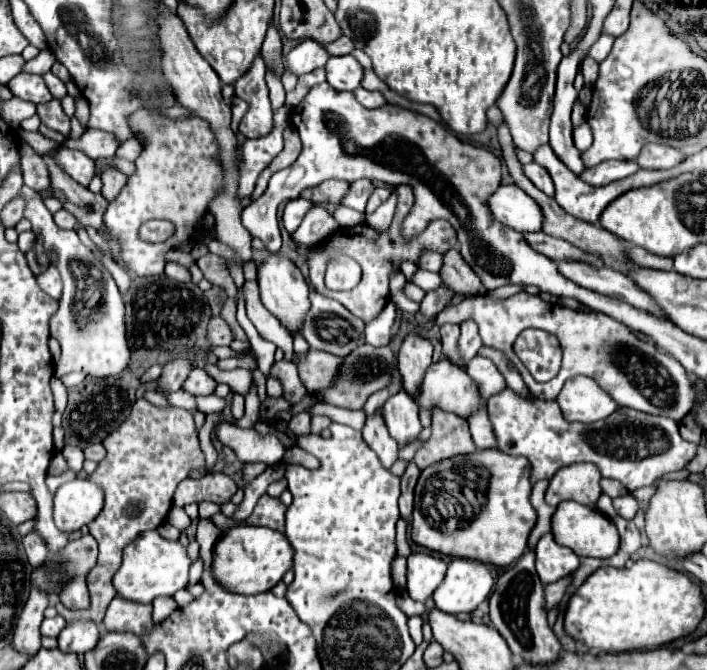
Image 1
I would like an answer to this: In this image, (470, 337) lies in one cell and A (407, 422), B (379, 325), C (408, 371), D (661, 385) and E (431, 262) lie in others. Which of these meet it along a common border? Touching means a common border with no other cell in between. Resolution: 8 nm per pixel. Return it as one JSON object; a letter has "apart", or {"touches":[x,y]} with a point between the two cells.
{"A":"apart","B":"apart","C":"apart","D":{"touches":[477,329]},"E":"apart"}

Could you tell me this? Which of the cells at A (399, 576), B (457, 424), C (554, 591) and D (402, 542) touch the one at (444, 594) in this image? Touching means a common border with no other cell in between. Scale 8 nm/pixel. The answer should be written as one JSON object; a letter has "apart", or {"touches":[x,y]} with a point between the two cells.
{"A":"apart","B":"apart","C":"apart","D":"apart"}

